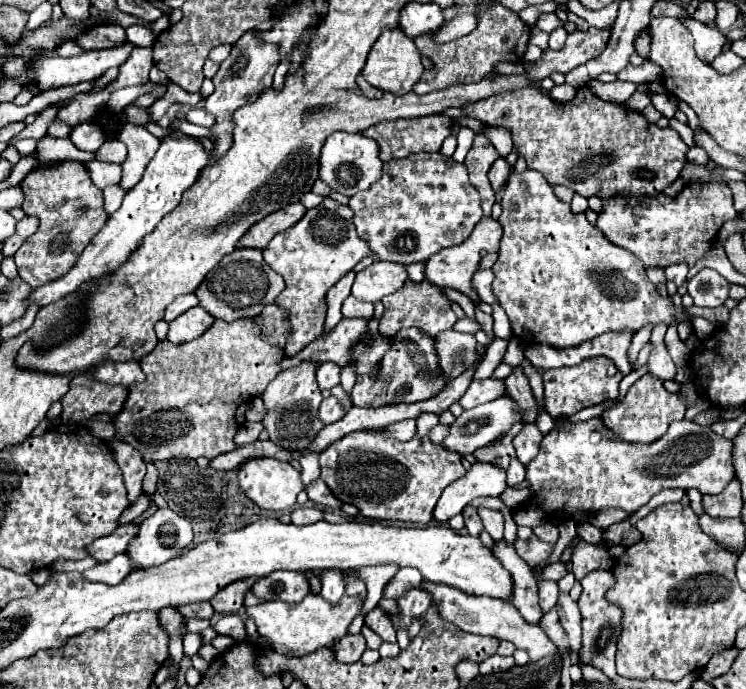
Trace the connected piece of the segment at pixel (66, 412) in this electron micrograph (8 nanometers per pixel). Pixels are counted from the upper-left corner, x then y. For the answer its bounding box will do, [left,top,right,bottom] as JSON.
[61,374,129,424]

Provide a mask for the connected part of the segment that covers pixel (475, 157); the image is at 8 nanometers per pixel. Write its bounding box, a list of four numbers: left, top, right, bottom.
[465,136,499,216]

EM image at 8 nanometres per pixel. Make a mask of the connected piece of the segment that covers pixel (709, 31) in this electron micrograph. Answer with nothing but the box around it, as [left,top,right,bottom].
[682,18,727,64]

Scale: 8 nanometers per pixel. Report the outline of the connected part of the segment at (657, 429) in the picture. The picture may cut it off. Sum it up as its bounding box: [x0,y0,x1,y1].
[601,374,687,444]

